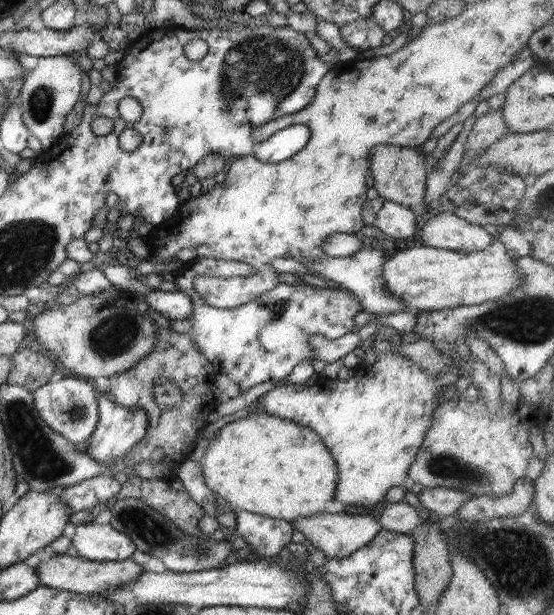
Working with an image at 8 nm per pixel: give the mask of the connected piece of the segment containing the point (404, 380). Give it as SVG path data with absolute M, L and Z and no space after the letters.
M394 349L377 354L371 366L360 363L355 370L355 375L347 380L320 379L309 387L283 381L262 396L261 406L271 415L311 428L323 440L337 465L335 500L358 509L373 508L384 500L389 489L403 485L409 478L409 469L423 446L426 432L431 427L433 410L441 403L438 400L439 392L443 385L455 383L461 374L459 366L454 364L452 369L446 369L440 377L432 377L414 361L403 357Z

